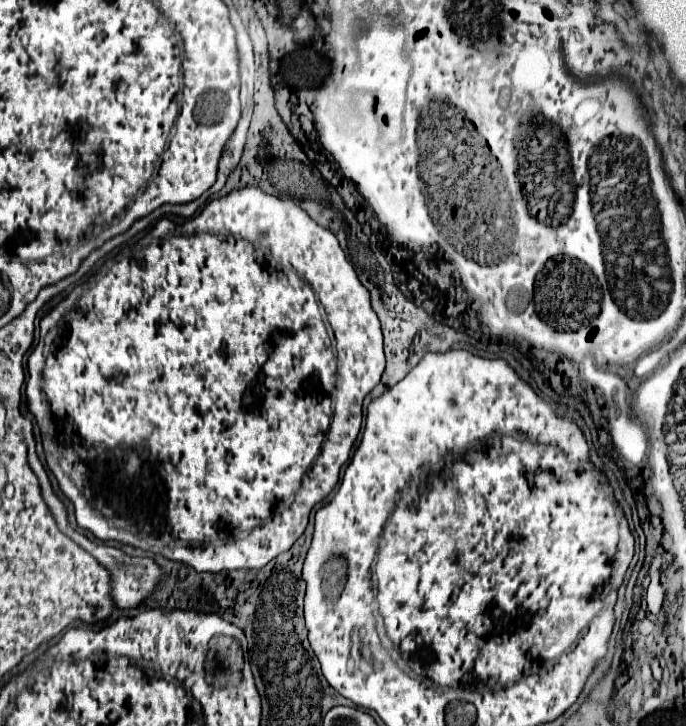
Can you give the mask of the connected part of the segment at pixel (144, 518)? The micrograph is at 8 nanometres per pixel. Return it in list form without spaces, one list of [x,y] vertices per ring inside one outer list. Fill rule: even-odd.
[[[259,187],[235,189],[235,191],[227,193],[225,197],[219,197],[219,199],[215,199],[215,201],[211,201],[197,217],[193,217],[193,219],[189,219],[187,223],[183,223],[183,233],[211,231],[211,233],[217,233],[217,235],[181,235],[179,231],[175,231],[173,235],[169,235],[169,231],[175,231],[175,225],[168,219],[159,221],[139,243],[135,243],[133,247],[123,249],[123,251],[119,253],[121,259],[119,259],[99,281],[95,281],[95,285],[91,285],[91,287],[87,287],[87,285],[75,287],[75,289],[69,293],[69,297],[65,297],[61,303],[41,319],[41,337],[45,337],[47,331],[49,331],[49,333],[47,333],[47,337],[45,337],[45,347],[43,347],[43,343],[39,343],[39,347],[31,353],[31,357],[29,357],[29,361],[27,361],[27,367],[29,367],[29,379],[27,379],[27,387],[25,387],[27,409],[35,415],[37,423],[39,423],[41,439],[43,439],[43,449],[45,449],[45,457],[47,457],[47,465],[49,465],[49,469],[53,471],[55,479],[59,481],[59,487],[61,487],[63,495],[65,495],[67,499],[73,501],[73,505],[75,505],[75,521],[77,521],[79,527],[89,530],[97,539],[101,539],[101,541],[119,541],[119,543],[123,543],[123,545],[131,545],[131,547],[149,551],[149,553],[153,553],[153,555],[163,555],[165,559],[179,561],[179,563],[183,563],[183,565],[193,567],[197,573],[221,573],[221,571],[233,571],[233,569],[261,569],[261,567],[265,567],[271,559],[275,559],[277,555],[281,555],[283,551],[287,551],[289,547],[293,547],[293,543],[303,535],[303,531],[305,531],[305,527],[307,527],[307,523],[309,523],[309,513],[311,513],[313,505],[317,505],[319,501],[323,501],[323,499],[333,491],[333,487],[335,487],[337,481],[339,481],[339,469],[341,469],[341,465],[349,459],[349,451],[351,451],[351,447],[353,447],[357,435],[359,435],[359,429],[361,429],[361,405],[363,405],[363,399],[365,399],[367,393],[371,393],[371,391],[375,389],[377,383],[381,383],[381,375],[383,375],[383,371],[385,371],[385,353],[383,353],[381,321],[379,321],[377,313],[373,311],[373,307],[371,307],[371,295],[369,295],[367,287],[363,287],[363,283],[359,281],[357,271],[355,271],[353,263],[347,259],[345,251],[341,249],[337,237],[335,237],[329,229],[317,225],[317,223],[299,207],[299,203],[295,203],[293,199],[281,199],[281,197],[269,195],[269,193],[265,193],[263,189],[259,189]],[[245,239],[247,239],[247,241],[257,241],[261,247],[269,247],[273,255],[269,255],[269,251],[261,251],[261,247],[257,247],[257,243],[245,243]],[[317,297],[319,297],[321,305],[325,307],[327,319],[329,319],[329,323],[331,323],[331,327],[333,327],[333,331],[335,331],[337,355],[335,355],[333,349],[331,349],[331,339],[329,339],[329,335],[327,335],[327,327],[325,327],[325,323],[323,323],[323,317],[321,317],[321,311],[319,311]],[[121,305],[131,305],[131,307],[133,307],[133,315],[129,315],[129,311],[117,311],[117,307],[121,307]],[[335,385],[337,385],[337,399],[335,399],[335,413],[333,413],[333,399],[331,399],[331,395],[333,395],[333,387],[335,387]]]

